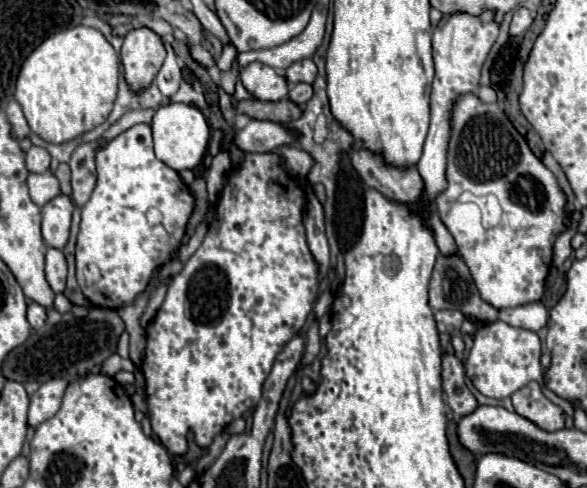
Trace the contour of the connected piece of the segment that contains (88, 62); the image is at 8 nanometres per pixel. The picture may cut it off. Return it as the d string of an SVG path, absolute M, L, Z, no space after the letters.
M74 26L68 30L60 30L48 36L40 46L36 46L30 56L22 62L16 80L16 102L22 106L28 126L34 134L44 138L46 142L68 142L106 120L110 108L114 106L118 84L118 54L112 44L104 38L104 34L90 26Z

